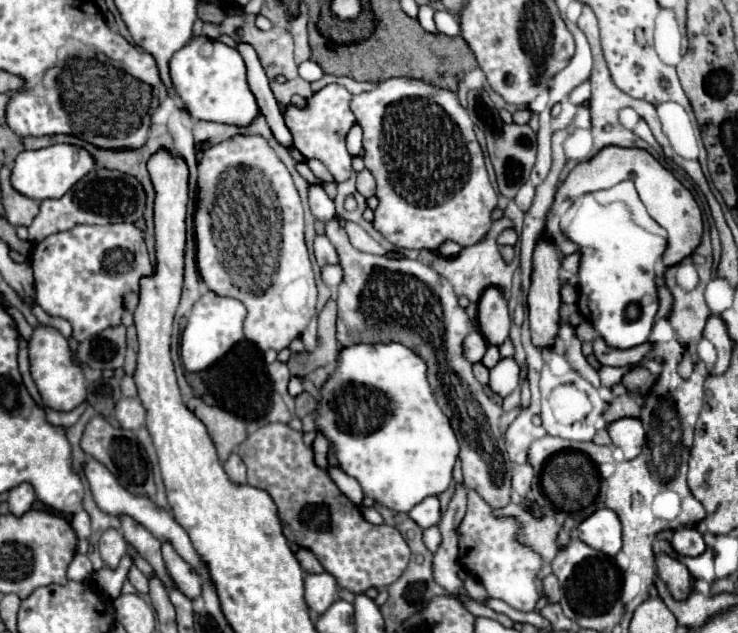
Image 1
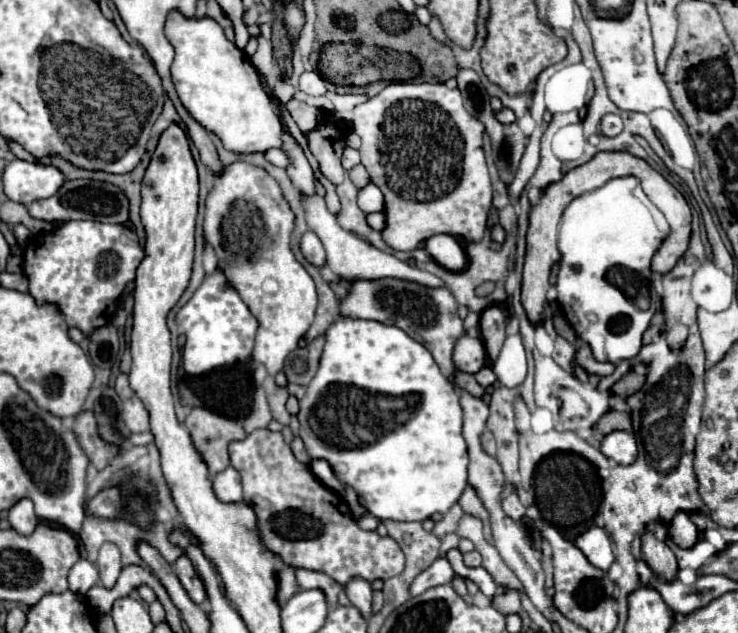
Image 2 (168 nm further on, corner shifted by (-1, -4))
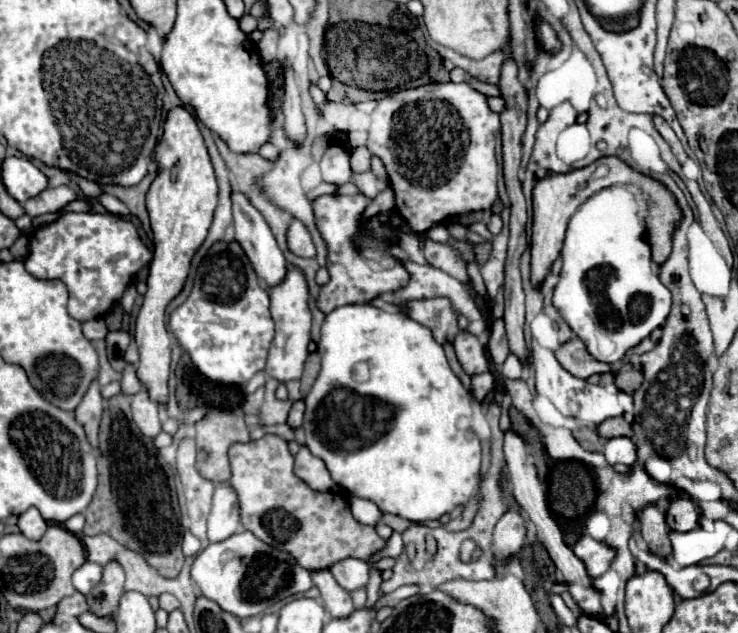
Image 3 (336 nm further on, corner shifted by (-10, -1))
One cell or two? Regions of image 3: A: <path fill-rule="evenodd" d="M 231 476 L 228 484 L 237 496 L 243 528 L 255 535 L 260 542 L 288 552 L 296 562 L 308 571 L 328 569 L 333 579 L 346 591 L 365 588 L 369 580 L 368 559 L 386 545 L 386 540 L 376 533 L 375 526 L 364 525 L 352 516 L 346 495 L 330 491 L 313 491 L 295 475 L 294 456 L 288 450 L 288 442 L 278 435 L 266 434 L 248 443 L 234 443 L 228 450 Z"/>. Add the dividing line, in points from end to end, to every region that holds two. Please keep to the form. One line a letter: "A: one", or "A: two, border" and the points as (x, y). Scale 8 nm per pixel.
A: two, border (366, 562), (361, 558), (347, 556), (332, 563), (327, 568)

